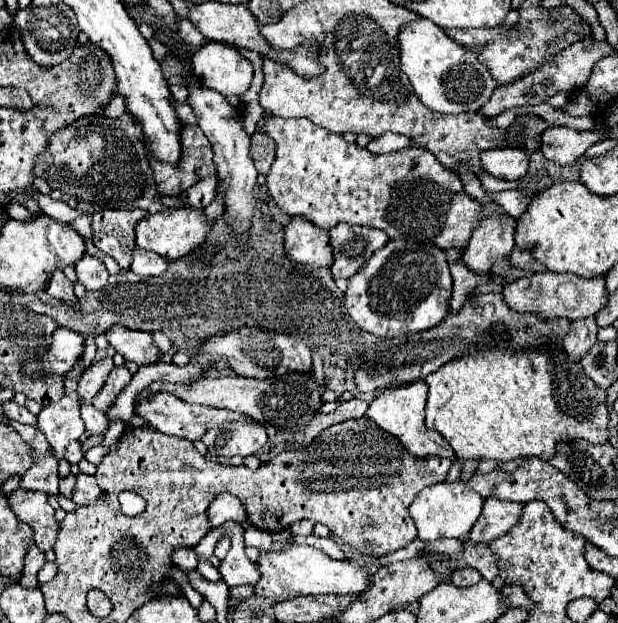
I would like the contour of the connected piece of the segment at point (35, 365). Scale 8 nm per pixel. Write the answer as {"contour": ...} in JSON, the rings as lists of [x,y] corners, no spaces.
{"contour":[[[57,327],[53,333],[53,343],[49,351],[45,353],[43,365],[41,359],[29,357],[25,361],[25,373],[27,375],[39,375],[41,371],[57,371],[57,373],[67,373],[71,367],[83,357],[85,353],[85,337],[73,329]]]}

